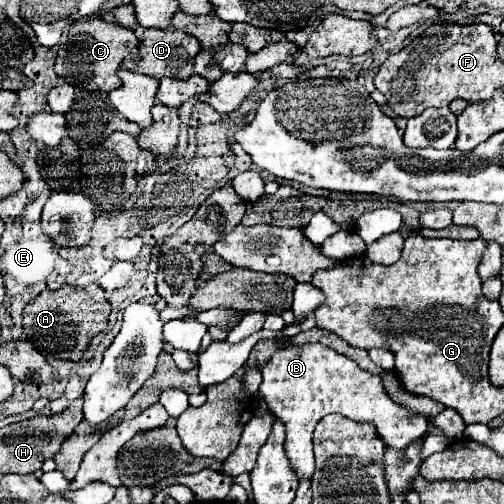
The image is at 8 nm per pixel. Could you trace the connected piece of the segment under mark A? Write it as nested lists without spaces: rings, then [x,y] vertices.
[[[88,284],[84,288],[62,286],[58,290],[42,292],[38,298],[24,308],[24,334],[44,356],[54,356],[62,360],[80,362],[82,354],[88,350],[92,338],[106,330],[110,316],[110,302],[104,298],[104,290],[98,284]]]

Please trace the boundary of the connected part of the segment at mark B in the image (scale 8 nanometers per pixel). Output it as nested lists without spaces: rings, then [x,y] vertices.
[[[304,344],[304,346],[290,346],[284,350],[278,350],[268,364],[262,370],[262,384],[258,388],[258,392],[262,394],[264,402],[268,404],[268,410],[286,426],[286,442],[284,442],[284,450],[288,454],[290,466],[296,474],[298,480],[310,480],[314,474],[314,452],[312,452],[312,432],[314,426],[332,412],[348,412],[348,418],[356,418],[358,422],[372,422],[380,434],[380,438],[384,440],[386,446],[396,446],[396,448],[404,448],[410,442],[414,442],[416,438],[424,436],[428,432],[428,420],[412,410],[402,408],[400,404],[396,404],[386,390],[382,388],[382,378],[374,376],[366,370],[362,370],[354,360],[340,356],[338,352],[330,350],[324,344]]]

